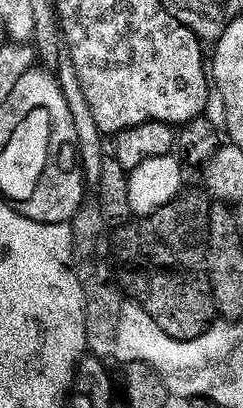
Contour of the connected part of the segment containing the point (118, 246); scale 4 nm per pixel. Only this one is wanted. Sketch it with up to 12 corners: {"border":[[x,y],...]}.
{"border":[[180,190],[114,228],[128,300],[175,339],[216,322],[212,200]]}

